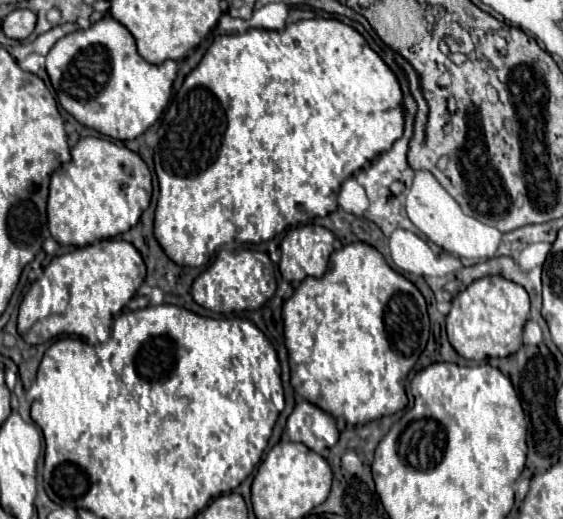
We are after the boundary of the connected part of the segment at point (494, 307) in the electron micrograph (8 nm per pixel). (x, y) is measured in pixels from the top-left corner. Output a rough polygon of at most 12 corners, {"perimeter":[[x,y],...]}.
{"perimeter":[[479,278],[447,314],[451,346],[467,360],[521,348],[523,286]]}

